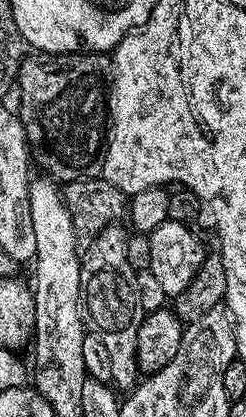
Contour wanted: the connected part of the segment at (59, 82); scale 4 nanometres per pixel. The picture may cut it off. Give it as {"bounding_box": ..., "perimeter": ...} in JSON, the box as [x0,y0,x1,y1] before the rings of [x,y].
{"bounding_box":[17,52,113,183],"perimeter":[[[32,52],[24,56],[23,62],[19,64],[19,76],[17,86],[19,85],[19,109],[17,116],[19,122],[23,124],[23,130],[27,136],[27,143],[30,152],[39,160],[39,165],[44,174],[50,177],[56,183],[66,183],[69,181],[81,181],[84,177],[98,174],[101,169],[101,158],[105,145],[105,126],[109,121],[109,78],[113,73],[113,61],[107,53],[40,53]]]}

